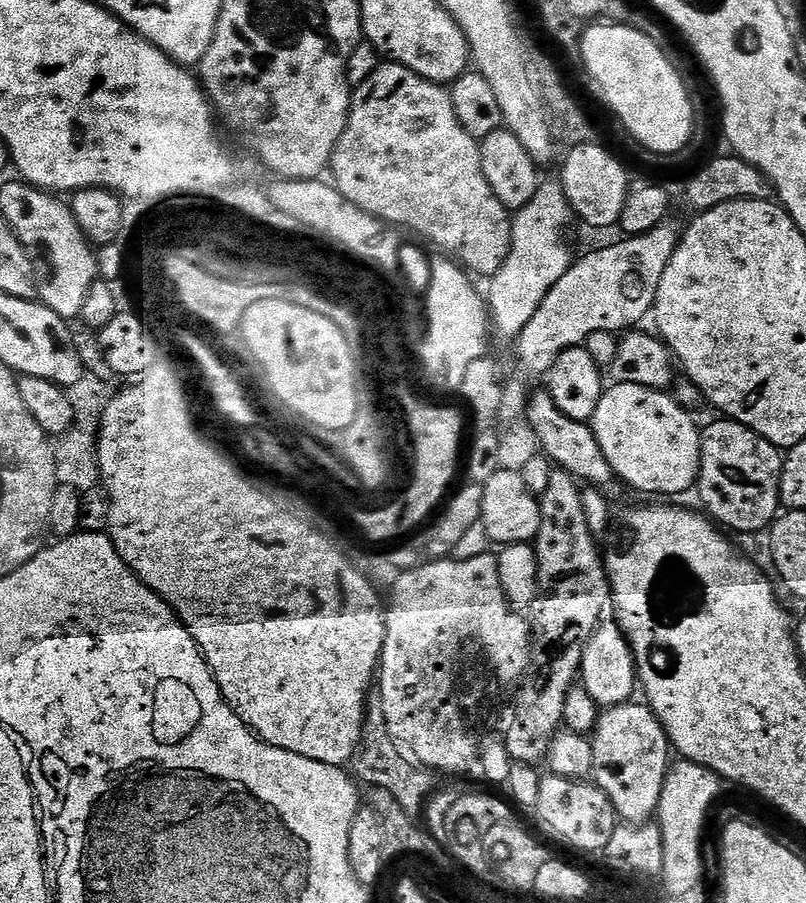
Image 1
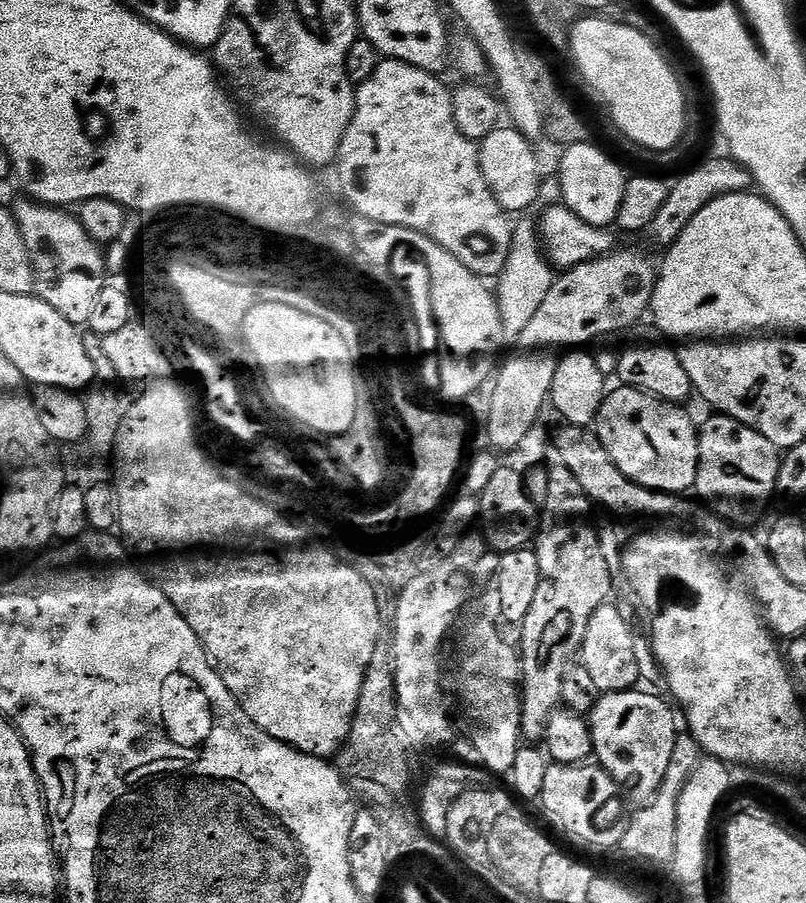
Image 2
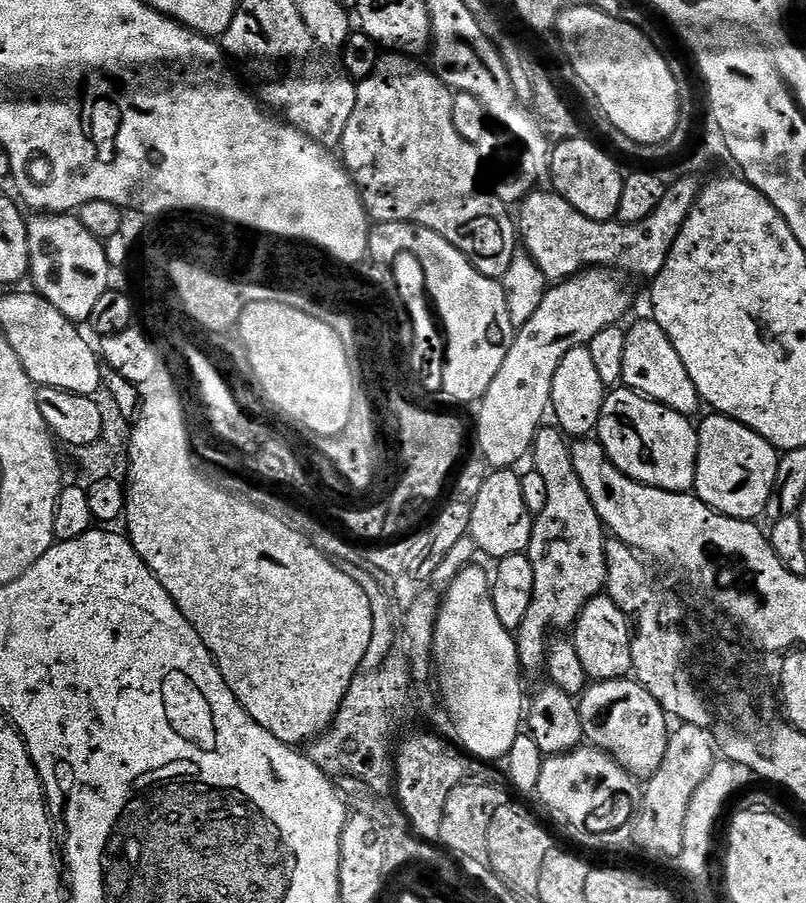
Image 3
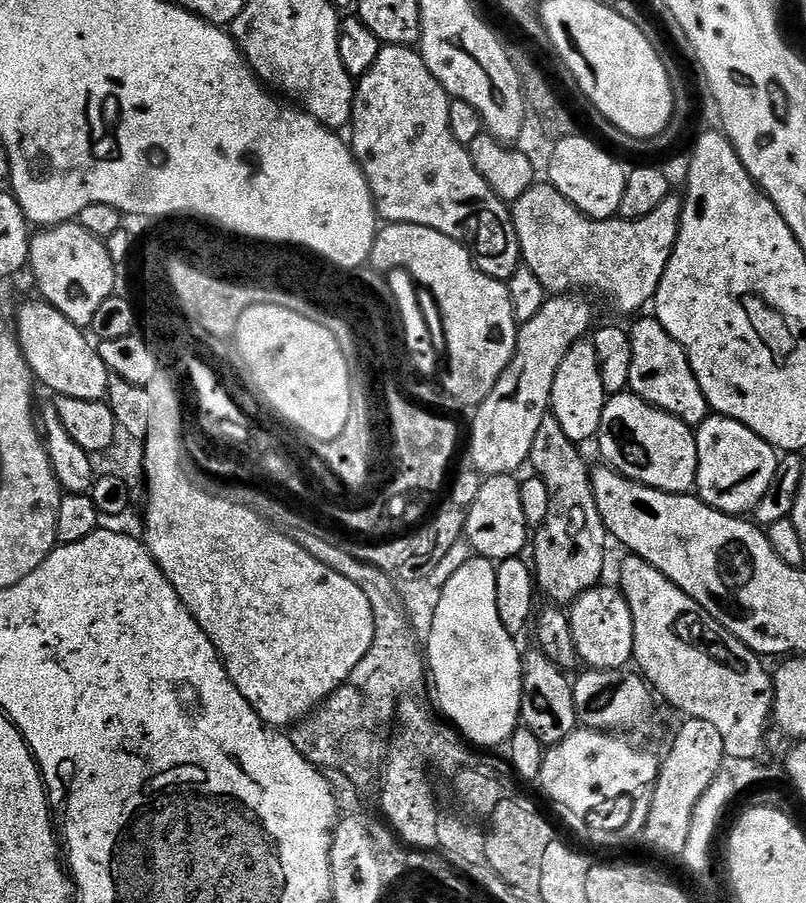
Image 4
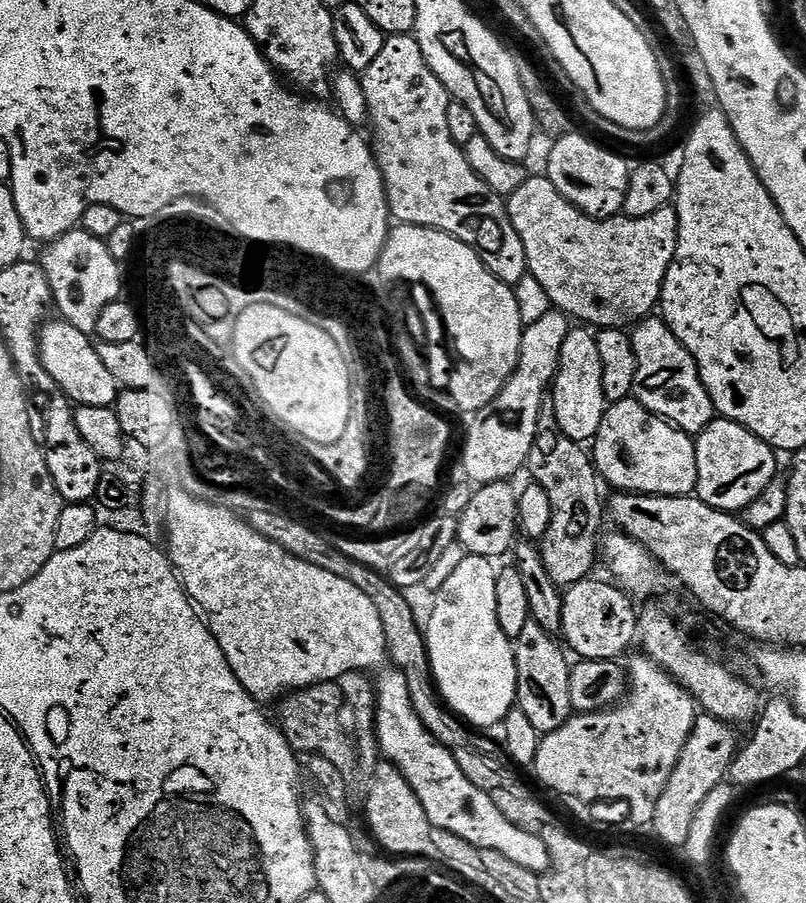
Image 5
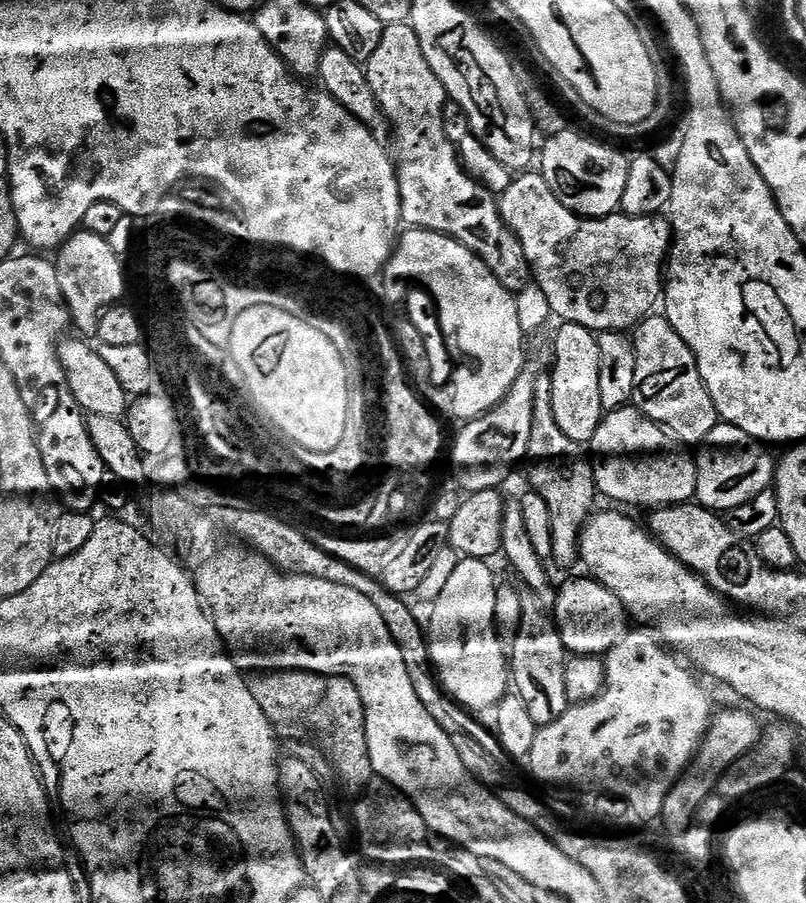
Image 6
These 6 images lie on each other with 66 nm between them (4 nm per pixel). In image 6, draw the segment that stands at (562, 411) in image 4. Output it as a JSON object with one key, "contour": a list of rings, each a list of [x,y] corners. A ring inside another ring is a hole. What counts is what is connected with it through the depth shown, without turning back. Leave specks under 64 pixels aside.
{"contour":[[[561,323],[559,327],[556,332],[556,361],[550,369],[554,386],[554,419],[566,438],[584,446],[592,441],[606,415],[602,406],[602,385],[598,383],[602,354],[598,350],[597,333],[586,326]]]}

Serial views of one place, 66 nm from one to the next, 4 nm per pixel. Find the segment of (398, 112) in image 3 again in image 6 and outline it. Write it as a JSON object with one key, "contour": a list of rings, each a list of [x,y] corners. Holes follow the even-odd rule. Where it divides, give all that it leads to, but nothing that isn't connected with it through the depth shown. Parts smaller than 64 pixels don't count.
{"contour":[[[411,23],[389,24],[385,27],[382,34],[382,42],[378,42],[378,50],[374,50],[374,54],[368,59],[366,65],[368,73],[368,85],[374,90],[375,97],[382,106],[382,110],[388,116],[388,123],[391,131],[396,136],[396,152],[394,148],[394,163],[396,165],[396,177],[398,178],[398,190],[400,191],[400,219],[408,228],[425,228],[426,230],[434,230],[441,232],[447,236],[453,236],[458,242],[462,242],[462,246],[466,246],[476,256],[482,258],[482,262],[486,262],[486,266],[495,276],[502,282],[502,286],[507,292],[517,294],[523,291],[530,284],[530,269],[528,267],[528,259],[522,250],[522,242],[518,242],[515,234],[506,226],[506,222],[500,213],[500,205],[497,197],[490,190],[482,187],[474,178],[468,176],[468,172],[460,164],[460,153],[457,145],[450,142],[450,138],[446,138],[446,130],[442,130],[442,110],[448,103],[448,93],[444,91],[442,82],[438,82],[438,74],[434,74],[434,70],[430,70],[430,62],[426,62],[426,54],[422,54],[422,42],[418,42],[418,34],[413,30]]]}

